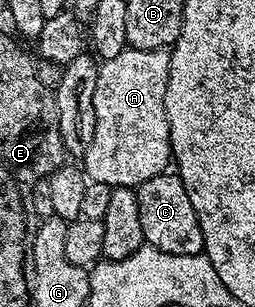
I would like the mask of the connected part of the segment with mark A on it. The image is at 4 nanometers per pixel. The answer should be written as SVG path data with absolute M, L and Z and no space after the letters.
M127 46L125 51L116 53L116 57L101 60L94 94L96 129L92 145L88 145L84 156L84 174L89 182L103 183L111 189L115 187L136 189L144 181L163 174L171 166L170 126L164 105L169 76L170 51L167 48L136 49Z

